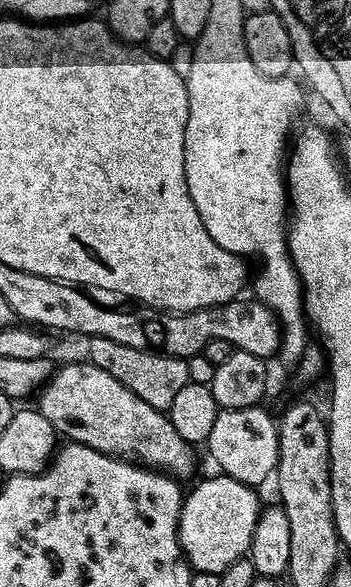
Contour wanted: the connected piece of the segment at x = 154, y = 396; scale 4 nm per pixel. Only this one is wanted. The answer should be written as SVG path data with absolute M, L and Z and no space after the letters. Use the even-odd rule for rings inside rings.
M102 337L88 338L88 360L98 365L107 375L115 375L127 391L139 395L143 403L151 403L151 407L162 411L168 411L175 395L183 391L185 385L190 384L187 360L183 357L172 357L166 353L152 353L149 349L136 349L127 347L123 343L115 343L115 339L103 339Z

